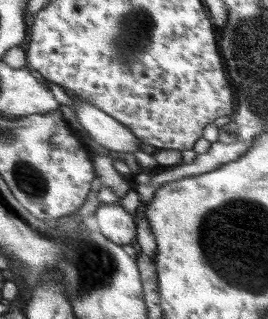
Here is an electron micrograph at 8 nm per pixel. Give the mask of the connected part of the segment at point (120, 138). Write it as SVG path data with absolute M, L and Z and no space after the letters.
M79 98L72 99L76 107L73 110L76 112L80 124L84 130L87 130L94 142L110 151L133 153L140 150L141 139L134 136L126 125L89 102L84 102Z

